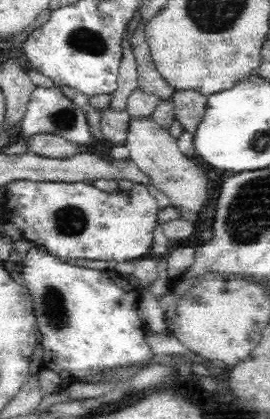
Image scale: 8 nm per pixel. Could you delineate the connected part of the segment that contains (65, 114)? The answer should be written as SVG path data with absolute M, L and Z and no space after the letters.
M38 87L31 93L27 104L24 118L21 120L22 136L31 136L37 134L53 134L64 138L64 140L76 143L76 145L88 148L94 139L87 122L86 115L80 106L72 103L58 87L52 88Z

